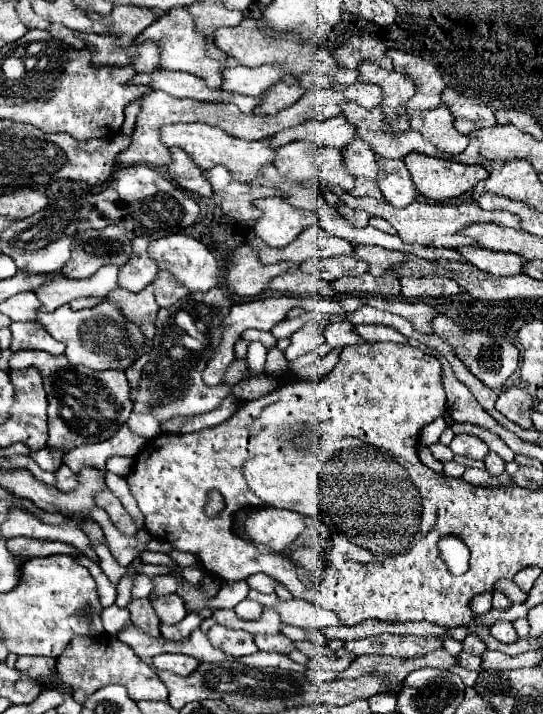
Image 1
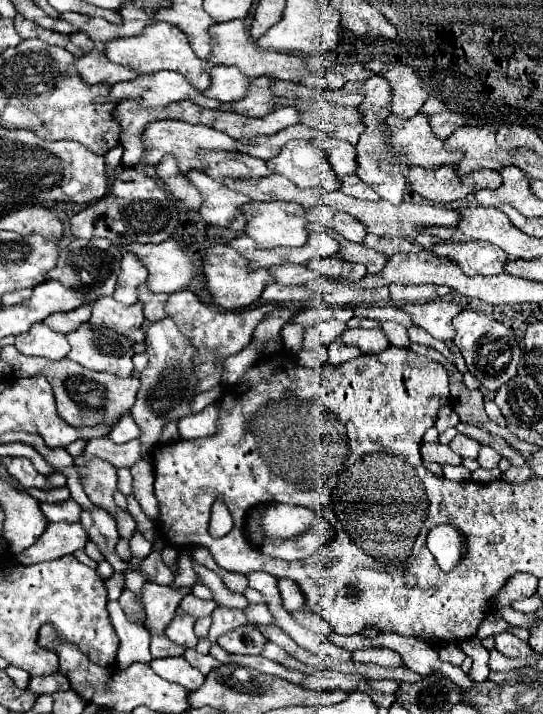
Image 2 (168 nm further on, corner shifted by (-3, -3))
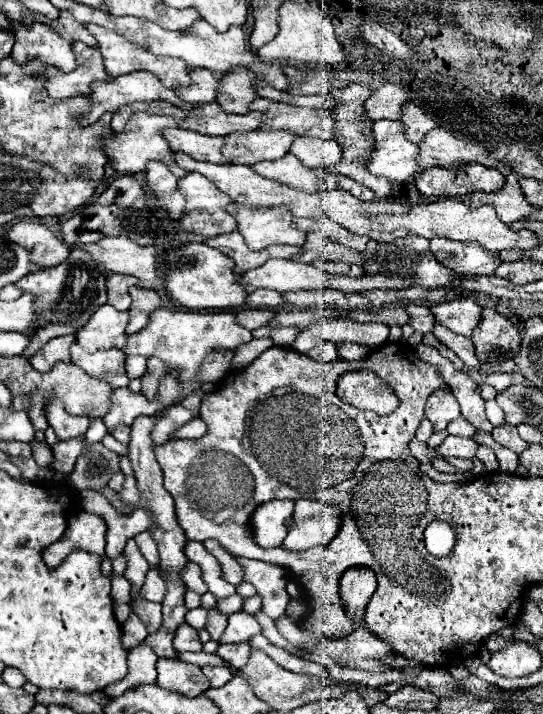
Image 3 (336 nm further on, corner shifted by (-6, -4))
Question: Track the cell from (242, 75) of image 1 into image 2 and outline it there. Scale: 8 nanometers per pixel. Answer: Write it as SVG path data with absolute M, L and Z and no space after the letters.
M215 65L209 69L209 75L213 79L209 91L203 91L203 95L209 95L219 101L239 101L247 95L251 77L241 73L237 67L225 67Z

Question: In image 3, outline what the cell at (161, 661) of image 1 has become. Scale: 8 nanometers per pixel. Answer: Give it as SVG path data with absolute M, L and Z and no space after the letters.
M158 660L158 682L160 688L166 688L170 692L184 694L188 698L204 694L210 684L208 678L202 674L202 670L194 664L186 664L182 660Z

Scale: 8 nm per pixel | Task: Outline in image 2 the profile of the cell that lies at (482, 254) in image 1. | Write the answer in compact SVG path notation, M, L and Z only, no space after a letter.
M485 241L437 243L433 245L433 253L455 261L465 275L499 275L505 273L507 265L505 251Z

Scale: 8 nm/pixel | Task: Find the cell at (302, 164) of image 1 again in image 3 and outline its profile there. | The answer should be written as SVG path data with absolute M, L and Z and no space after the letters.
M292 154L272 162L258 162L250 168L260 176L268 176L268 180L286 184L290 188L298 188L302 192L318 192L320 178L314 174L314 170L302 166L300 160Z

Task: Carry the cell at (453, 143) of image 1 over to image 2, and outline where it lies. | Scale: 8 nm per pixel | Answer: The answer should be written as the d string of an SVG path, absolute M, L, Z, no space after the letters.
M419 113L411 119L389 115L387 123L393 131L393 147L405 155L409 167L421 165L433 169L439 165L455 165L465 157L461 151L445 149L445 141L429 127L429 115Z

